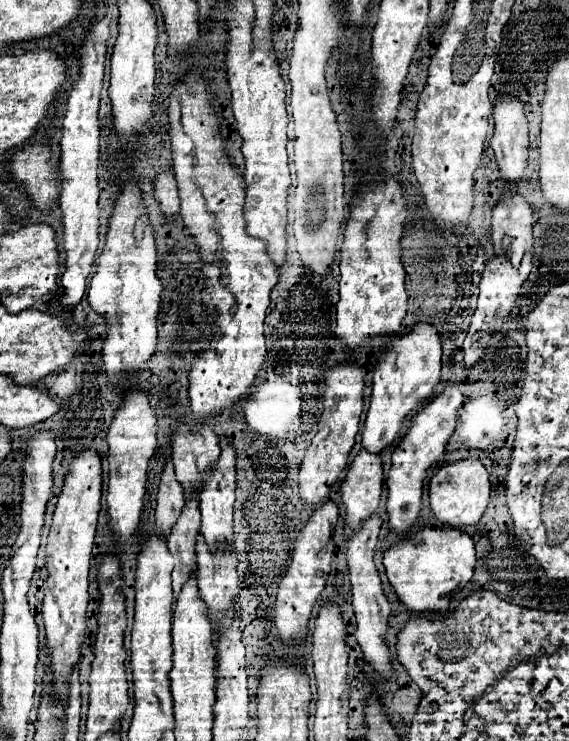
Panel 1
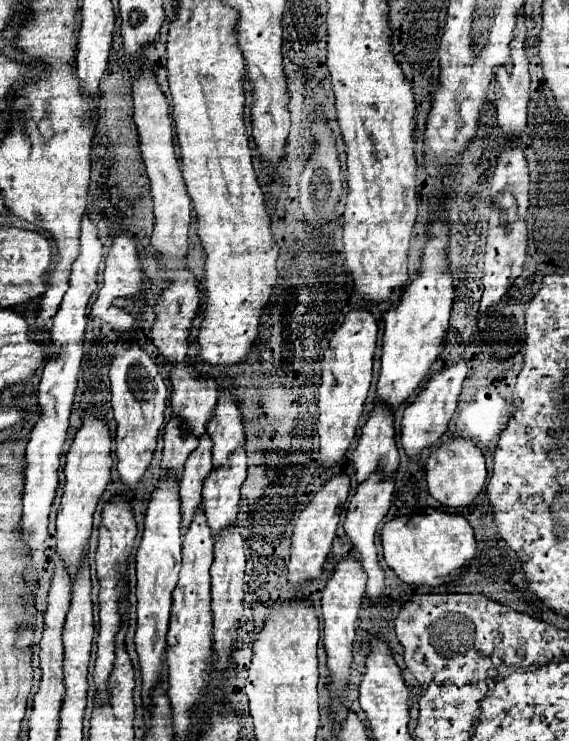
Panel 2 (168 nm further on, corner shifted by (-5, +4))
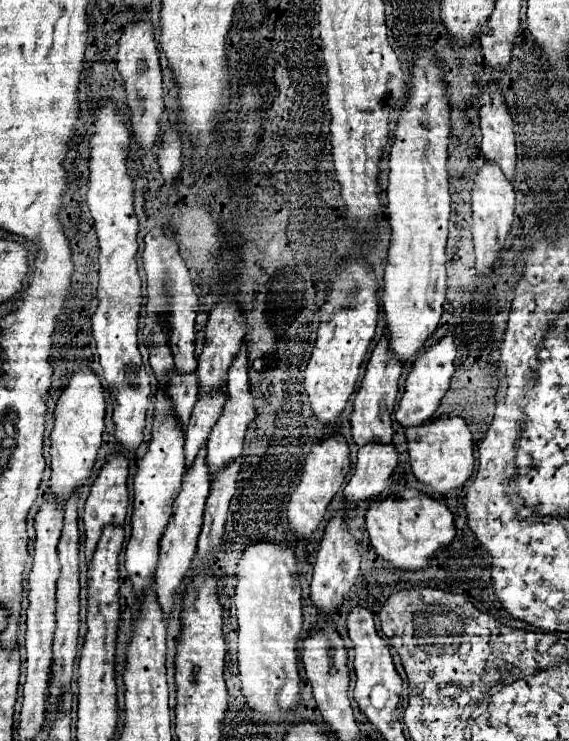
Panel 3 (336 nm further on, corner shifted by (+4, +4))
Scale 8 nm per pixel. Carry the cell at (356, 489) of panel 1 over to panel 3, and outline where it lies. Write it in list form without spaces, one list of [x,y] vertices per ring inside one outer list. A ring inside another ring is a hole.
[[[388,333],[382,335],[378,345],[372,351],[372,357],[366,365],[366,373],[360,385],[360,391],[354,399],[354,411],[350,417],[352,423],[352,435],[358,447],[364,447],[366,443],[378,441],[378,443],[390,443],[392,441],[392,411],[394,411],[394,401],[398,395],[398,379],[402,373],[402,361],[392,355],[388,349]]]

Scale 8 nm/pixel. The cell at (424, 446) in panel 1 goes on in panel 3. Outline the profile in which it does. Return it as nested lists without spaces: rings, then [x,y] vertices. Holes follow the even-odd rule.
[[[446,333],[440,341],[436,341],[434,345],[430,345],[422,355],[418,355],[412,363],[412,369],[406,377],[406,385],[404,385],[404,395],[400,399],[398,411],[396,411],[396,421],[406,429],[406,427],[414,427],[414,425],[422,425],[428,419],[434,417],[440,399],[444,397],[444,393],[450,387],[450,377],[454,373],[454,357],[456,357],[456,345],[452,339],[452,333]]]

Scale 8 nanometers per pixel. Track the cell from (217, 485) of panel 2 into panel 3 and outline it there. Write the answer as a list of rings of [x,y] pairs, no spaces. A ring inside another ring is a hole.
[[[242,341],[242,347],[236,353],[236,359],[232,361],[232,371],[228,371],[228,399],[226,399],[224,409],[220,413],[220,419],[212,427],[212,433],[210,433],[208,443],[206,443],[208,445],[208,465],[210,465],[210,475],[212,477],[228,461],[242,455],[244,433],[248,429],[248,423],[254,417],[256,417],[256,413],[254,413],[254,397],[250,395],[250,383],[248,383],[248,347],[246,347],[246,341]]]

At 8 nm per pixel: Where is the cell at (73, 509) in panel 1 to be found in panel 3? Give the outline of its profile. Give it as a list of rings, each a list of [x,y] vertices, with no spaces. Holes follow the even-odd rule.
[[[82,365],[62,387],[62,393],[54,407],[54,429],[50,435],[52,437],[50,489],[56,499],[66,501],[90,477],[92,465],[96,461],[96,453],[102,443],[104,413],[106,413],[104,409],[106,409],[106,399],[104,399],[102,381],[90,367]]]

